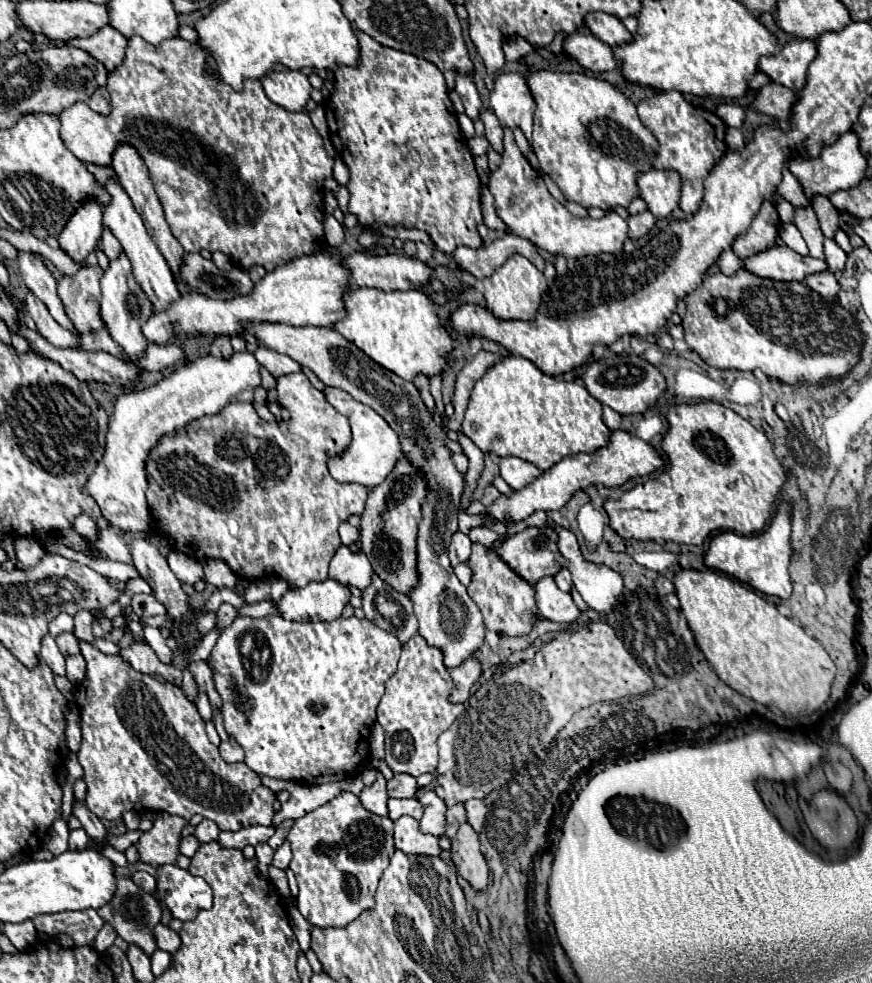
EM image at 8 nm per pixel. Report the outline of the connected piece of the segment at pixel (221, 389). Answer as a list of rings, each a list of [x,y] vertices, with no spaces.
[[[244,351],[234,353],[230,359],[216,359],[212,355],[200,357],[154,387],[120,395],[108,423],[106,451],[82,491],[98,503],[102,517],[120,533],[150,531],[150,513],[144,495],[148,487],[144,479],[144,459],[148,457],[148,451],[162,435],[178,431],[194,419],[214,415],[232,401],[252,401],[258,385],[260,365],[252,353]]]

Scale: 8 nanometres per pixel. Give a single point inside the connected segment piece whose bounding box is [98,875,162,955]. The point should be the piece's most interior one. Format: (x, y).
(132, 912)

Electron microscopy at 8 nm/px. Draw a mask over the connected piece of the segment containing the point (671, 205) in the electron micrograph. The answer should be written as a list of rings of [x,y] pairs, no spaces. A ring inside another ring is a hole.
[[[650,169],[646,173],[640,173],[636,183],[640,199],[646,201],[648,211],[656,219],[666,219],[678,207],[680,177],[674,171]]]

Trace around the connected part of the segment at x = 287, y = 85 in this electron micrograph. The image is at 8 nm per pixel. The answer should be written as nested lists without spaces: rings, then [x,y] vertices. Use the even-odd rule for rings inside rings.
[[[300,71],[268,73],[262,79],[262,87],[272,103],[296,113],[306,107],[306,101],[310,99],[310,91],[312,91],[308,77],[302,75]]]

